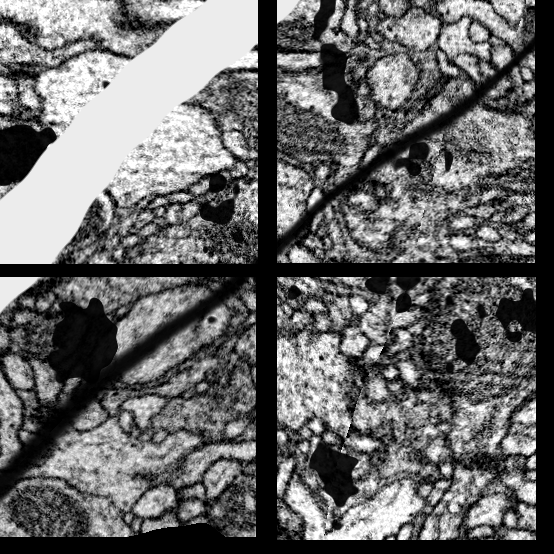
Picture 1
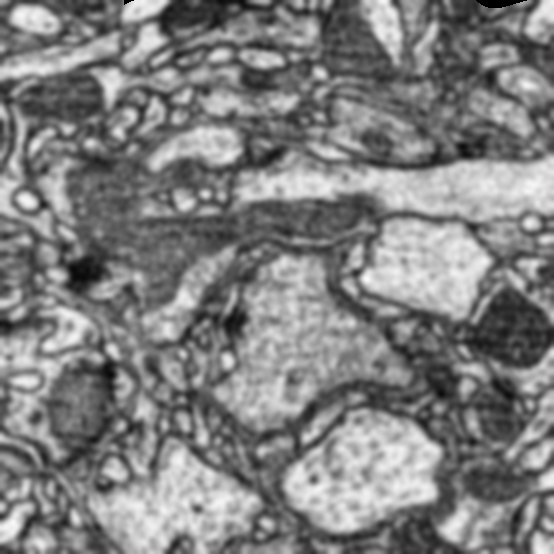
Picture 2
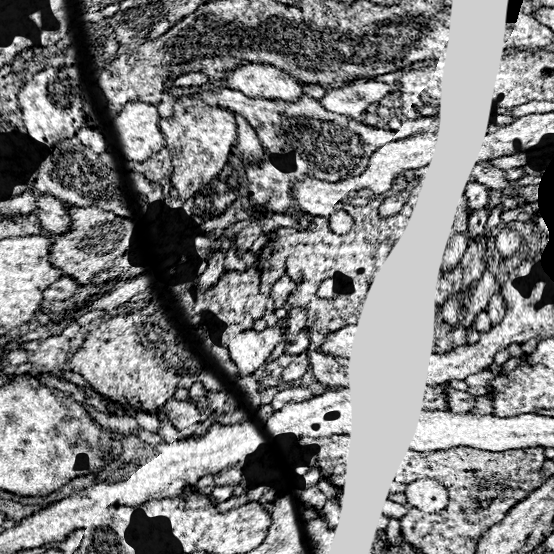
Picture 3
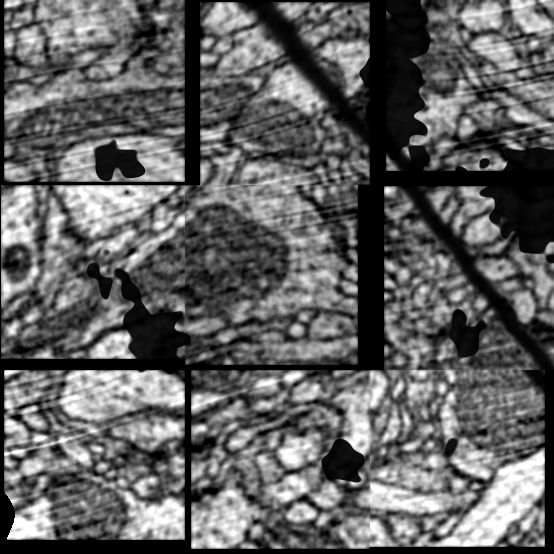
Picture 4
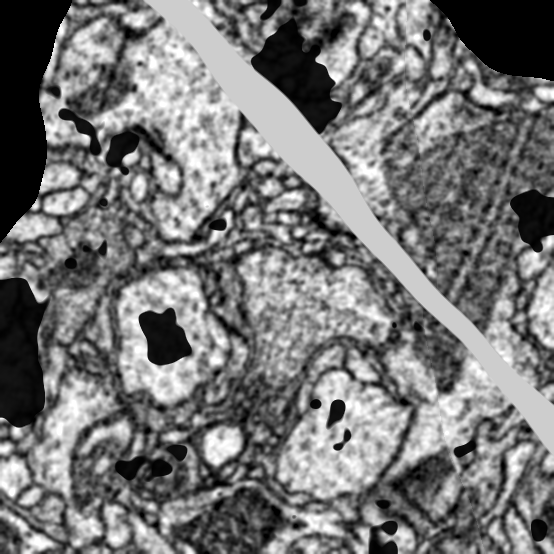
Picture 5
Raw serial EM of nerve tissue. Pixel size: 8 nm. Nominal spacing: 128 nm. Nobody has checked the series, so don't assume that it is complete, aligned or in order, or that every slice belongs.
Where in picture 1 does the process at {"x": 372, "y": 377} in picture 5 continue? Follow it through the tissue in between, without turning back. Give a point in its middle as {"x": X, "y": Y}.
{"x": 232, "y": 139}

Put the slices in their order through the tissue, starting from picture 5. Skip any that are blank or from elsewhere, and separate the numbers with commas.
5, 2, 1, 4, 3

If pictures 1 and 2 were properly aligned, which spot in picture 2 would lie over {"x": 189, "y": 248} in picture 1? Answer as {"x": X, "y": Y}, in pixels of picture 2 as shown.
{"x": 390, "y": 367}

